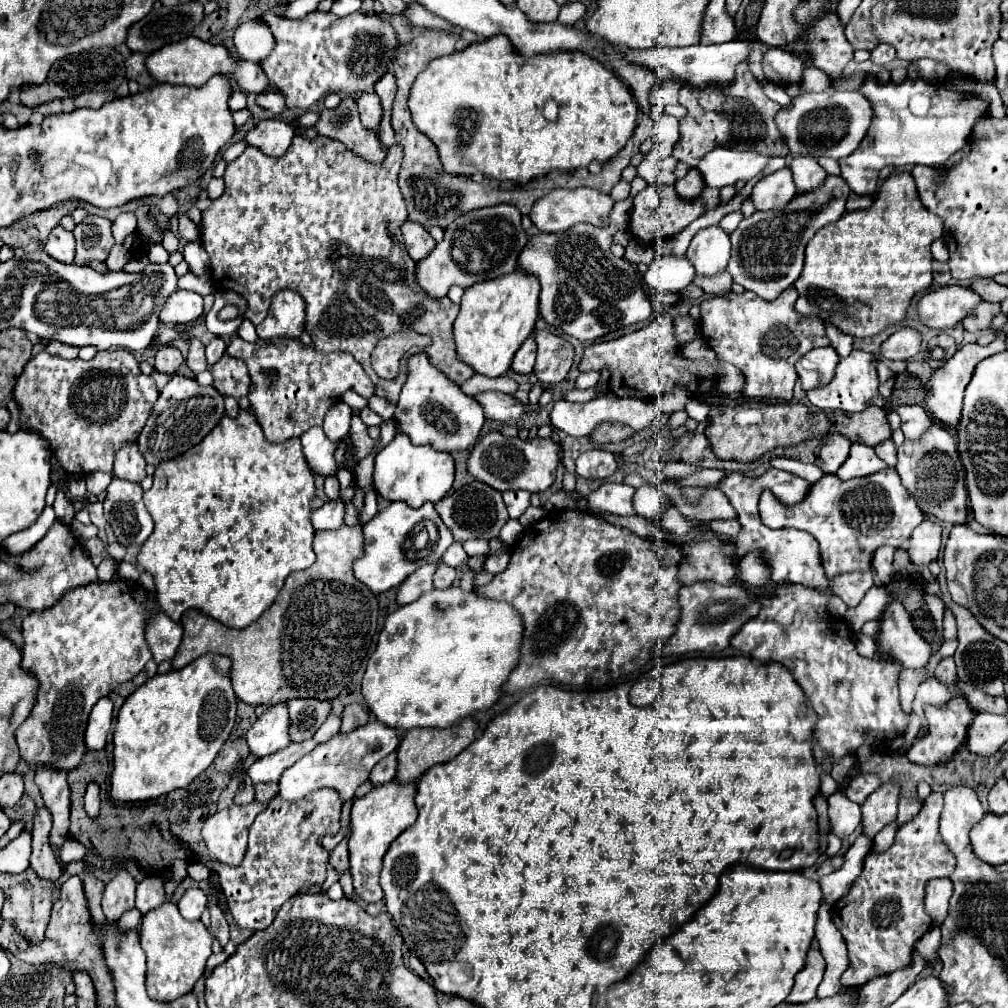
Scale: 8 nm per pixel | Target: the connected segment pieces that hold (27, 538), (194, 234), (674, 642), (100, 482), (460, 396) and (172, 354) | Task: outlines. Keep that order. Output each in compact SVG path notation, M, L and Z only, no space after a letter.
M45 506L45 510L41 512L41 516L37 518L37 522L33 526L29 526L27 530L21 530L17 534L11 534L9 538L3 540L3 546L11 554L27 552L29 548L33 548L47 534L47 530L53 522L55 522L55 510L53 510L53 506Z
M185 214L179 216L179 236L187 242L197 242L199 240L199 226L191 222Z
M713 582L707 584L695 584L685 586L679 590L679 608L681 618L675 626L675 634L663 644L663 654L685 654L685 652L721 652L729 646L729 638L759 612L759 604L755 604L755 598L745 592L741 586L717 586Z
M93 472L91 476L87 476L87 492L93 496L99 496L103 492L103 488L107 488L111 482L111 474L103 474L103 472Z
M419 352L407 360L407 380L395 408L395 422L413 444L431 444L443 452L461 452L475 446L485 424L485 414L477 400L463 394L453 380L447 380L447 376L431 364L425 352Z
M171 344L161 346L161 348L155 352L155 368L157 368L159 372L173 374L183 360L185 360L185 358L181 356L179 348L175 348L175 346L171 346Z

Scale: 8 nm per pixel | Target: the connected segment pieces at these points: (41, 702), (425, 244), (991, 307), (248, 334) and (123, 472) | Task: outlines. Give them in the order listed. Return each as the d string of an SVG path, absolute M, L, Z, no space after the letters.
M93 582L67 592L55 606L23 618L23 666L39 678L33 712L17 730L17 744L27 766L47 764L71 772L75 764L81 764L87 752L83 736L95 702L131 680L151 660L143 638L141 600L145 592L139 582Z
M407 220L407 222L403 222L401 232L403 232L407 252L413 260L425 258L431 252L431 248L435 246L435 240L429 236L429 232L421 224L415 224L415 222Z
M981 302L965 320L963 320L963 326L965 330L969 332L977 332L977 330L983 330L983 328L989 328L991 326L991 320L993 316L999 312L999 304L991 304L991 302Z
M243 320L243 324L239 326L239 330L237 330L237 334L243 338L243 340L247 340L247 342L255 342L257 340L257 334L255 334L255 326L251 324L251 320Z
M137 442L123 444L123 448L115 456L115 476L131 480L131 482L141 482L145 478L145 458L139 452Z

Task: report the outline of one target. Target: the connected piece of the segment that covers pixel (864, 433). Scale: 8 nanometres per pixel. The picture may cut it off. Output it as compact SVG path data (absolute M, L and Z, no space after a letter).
M869 406L863 412L835 412L837 432L847 436L851 442L877 446L879 442L891 438L891 426L887 422L887 410L879 406Z

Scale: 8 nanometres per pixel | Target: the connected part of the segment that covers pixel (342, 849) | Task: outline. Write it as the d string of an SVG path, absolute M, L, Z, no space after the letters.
M347 832L347 836L337 844L337 848L331 854L331 864L337 868L337 872L347 870L347 864L349 864L349 856L347 856L347 840L349 840L349 834L351 832Z

